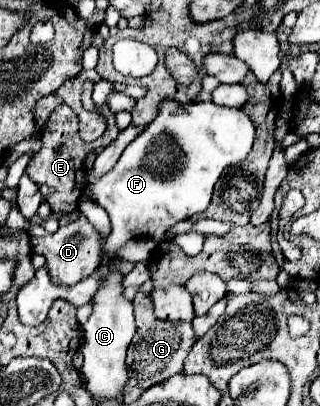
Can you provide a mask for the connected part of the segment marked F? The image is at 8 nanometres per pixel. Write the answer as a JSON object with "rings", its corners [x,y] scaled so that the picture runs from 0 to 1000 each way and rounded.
{"rings":[[[509,246],[509,251],[497,256],[497,276],[491,276],[491,286],[478,291],[478,300],[441,325],[441,335],[428,335],[428,345],[416,345],[416,355],[403,355],[403,360],[391,365],[391,374],[378,379],[378,389],[372,389],[372,399],[359,404],[359,414],[353,414],[334,433],[322,433],[322,438],[291,458],[291,468],[284,468],[284,488],[291,488],[297,498],[309,498],[309,507],[322,507],[322,512],[334,517],[334,527],[347,532],[347,557],[353,557],[353,567],[347,567],[347,576],[341,576],[334,616],[359,626],[359,621],[366,621],[397,591],[409,591],[409,586],[478,586],[484,596],[503,596],[503,591],[509,591],[509,576],[516,576],[547,547],[584,542],[584,537],[597,537],[603,527],[641,522],[647,507],[653,507],[653,498],[659,498],[666,458],[678,453],[684,433],[697,429],[697,419],[703,419],[716,404],[753,399],[753,394],[766,394],[766,389],[778,384],[784,360],[791,360],[791,345],[797,345],[797,310],[791,310],[791,300],[778,296],[778,286],[759,276],[759,266],[703,266],[703,261],[678,261],[678,256],[666,256],[666,251],[591,251],[591,256],[559,256],[553,246]]]}

